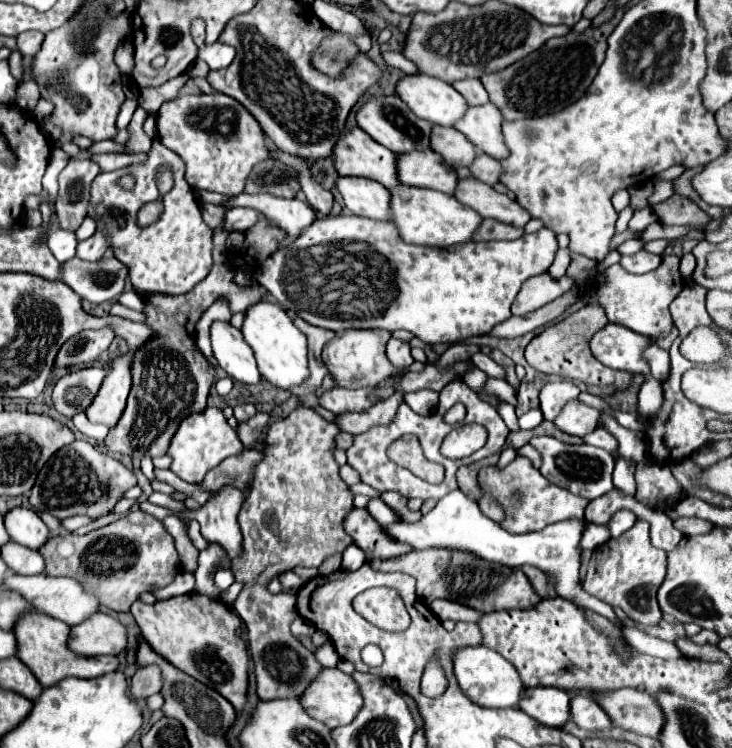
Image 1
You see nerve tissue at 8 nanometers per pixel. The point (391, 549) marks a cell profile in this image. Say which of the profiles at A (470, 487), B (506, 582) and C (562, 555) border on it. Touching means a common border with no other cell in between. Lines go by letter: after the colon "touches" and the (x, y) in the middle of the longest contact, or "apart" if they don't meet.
A: apart
B: touches (391, 557)
C: touches (395, 539)

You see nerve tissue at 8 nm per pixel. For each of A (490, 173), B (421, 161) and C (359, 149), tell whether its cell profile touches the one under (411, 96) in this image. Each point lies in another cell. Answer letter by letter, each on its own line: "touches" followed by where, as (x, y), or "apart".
A: apart
B: apart
C: apart

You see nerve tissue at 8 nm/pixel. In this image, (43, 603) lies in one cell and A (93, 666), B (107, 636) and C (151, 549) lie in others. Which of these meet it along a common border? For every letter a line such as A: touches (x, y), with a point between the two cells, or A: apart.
A: touches (52, 616)
B: touches (85, 618)
C: touches (77, 582)

